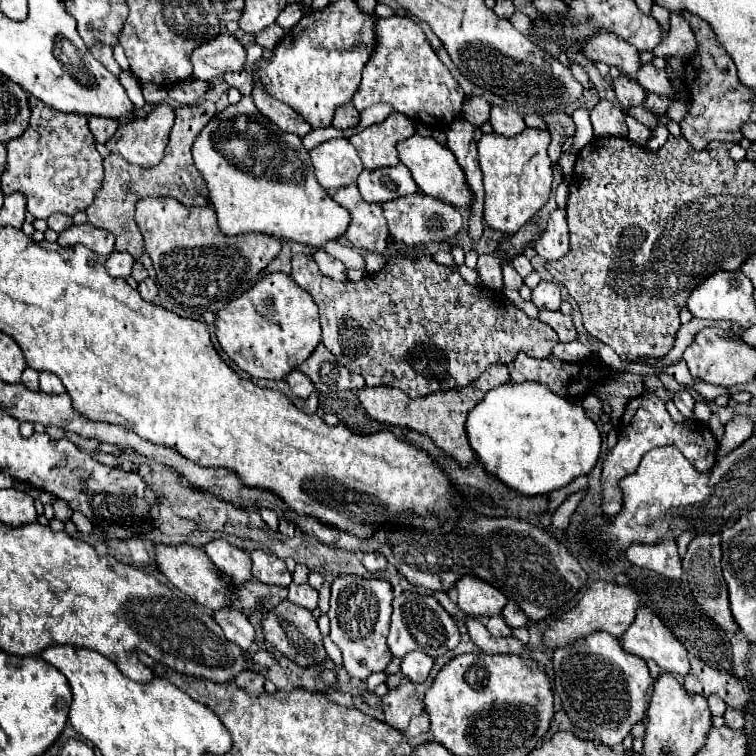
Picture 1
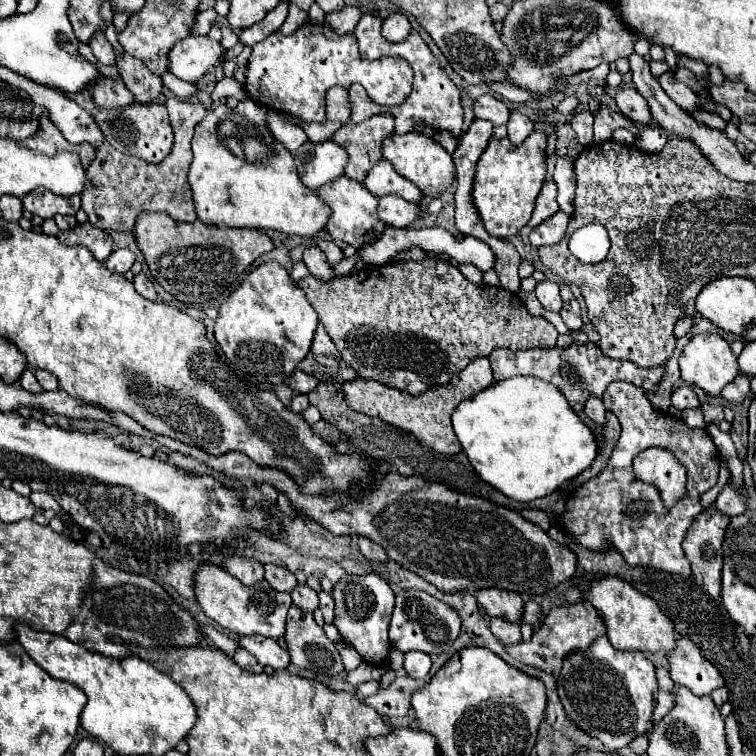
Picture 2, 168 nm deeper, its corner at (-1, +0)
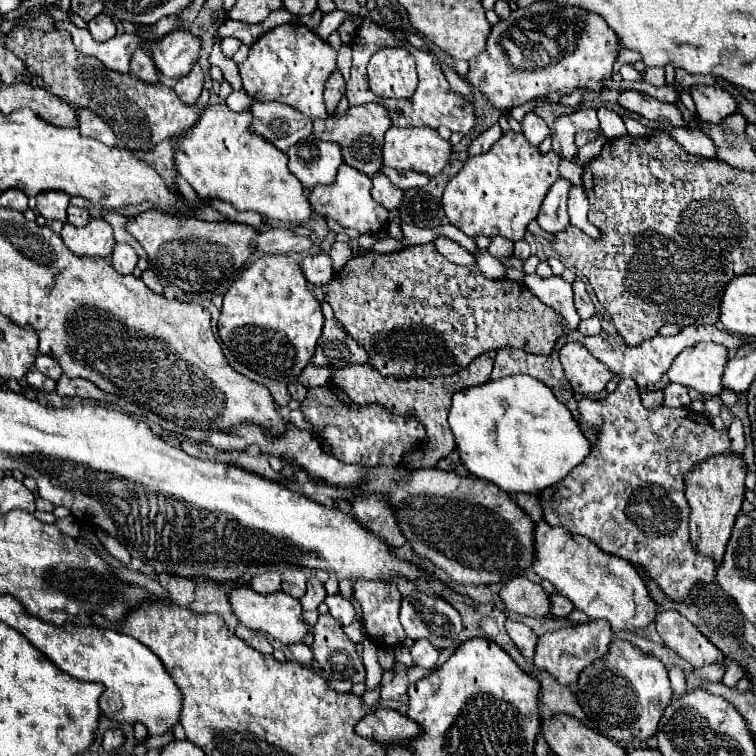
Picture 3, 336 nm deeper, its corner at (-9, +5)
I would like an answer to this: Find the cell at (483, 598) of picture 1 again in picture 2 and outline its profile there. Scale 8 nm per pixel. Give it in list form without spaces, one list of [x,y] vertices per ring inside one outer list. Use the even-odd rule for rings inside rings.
[[[479,589],[475,593],[477,603],[491,615],[491,617],[503,617],[511,619],[515,623],[521,621],[523,613],[523,599],[511,591],[503,589]]]

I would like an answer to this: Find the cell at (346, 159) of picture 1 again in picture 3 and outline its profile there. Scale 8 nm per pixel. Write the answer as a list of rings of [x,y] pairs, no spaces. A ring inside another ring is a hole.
[[[305,138],[303,142],[297,142],[295,146],[291,146],[287,150],[287,168],[291,170],[291,174],[305,186],[305,188],[313,188],[317,184],[331,184],[335,182],[335,174],[337,174],[337,168],[343,164],[343,158],[341,158],[341,148],[335,144],[335,142],[323,142],[323,140],[317,140],[317,138]]]

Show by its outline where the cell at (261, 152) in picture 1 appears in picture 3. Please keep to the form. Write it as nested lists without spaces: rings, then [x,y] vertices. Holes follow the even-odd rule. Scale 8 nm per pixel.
[[[213,104],[203,110],[195,126],[175,140],[177,172],[195,188],[201,198],[231,202],[237,210],[255,210],[263,218],[281,222],[305,222],[311,204],[305,190],[287,170],[287,156],[267,140],[249,132],[251,112],[233,112],[227,104]]]

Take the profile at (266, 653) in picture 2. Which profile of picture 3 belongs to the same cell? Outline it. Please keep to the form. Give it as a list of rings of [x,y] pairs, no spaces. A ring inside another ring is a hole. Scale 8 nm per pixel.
[[[299,642],[299,644],[291,644],[291,646],[289,646],[289,652],[291,652],[293,660],[299,662],[299,664],[303,664],[303,666],[311,664],[311,660],[313,660],[313,652],[311,652],[311,648],[309,648],[307,644],[303,644],[303,642]]]

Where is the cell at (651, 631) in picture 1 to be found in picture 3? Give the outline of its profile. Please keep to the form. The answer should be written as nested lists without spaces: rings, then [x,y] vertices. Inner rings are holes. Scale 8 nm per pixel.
[[[547,522],[535,524],[533,538],[533,572],[549,580],[559,594],[563,594],[577,606],[577,610],[583,610],[593,620],[609,620],[611,628],[615,630],[637,630],[655,620],[655,602],[649,598],[649,590],[631,562],[613,554],[605,554],[587,536],[571,534],[565,528],[553,528]]]

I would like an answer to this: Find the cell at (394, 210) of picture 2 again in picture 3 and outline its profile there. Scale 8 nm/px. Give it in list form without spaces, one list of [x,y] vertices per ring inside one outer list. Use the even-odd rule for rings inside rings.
[[[383,172],[373,174],[371,182],[373,182],[373,186],[371,186],[371,196],[373,196],[375,202],[379,202],[381,206],[385,206],[387,210],[395,210],[395,208],[401,204],[401,198],[403,198],[401,190],[395,188],[395,186],[391,184],[391,180],[389,180],[387,176],[383,176]]]

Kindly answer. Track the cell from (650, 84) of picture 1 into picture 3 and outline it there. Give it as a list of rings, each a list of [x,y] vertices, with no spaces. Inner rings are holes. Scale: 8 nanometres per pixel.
[[[697,86],[691,90],[691,96],[697,106],[697,116],[703,122],[719,124],[719,122],[723,122],[723,118],[739,112],[735,96],[731,92],[727,92],[725,88]]]

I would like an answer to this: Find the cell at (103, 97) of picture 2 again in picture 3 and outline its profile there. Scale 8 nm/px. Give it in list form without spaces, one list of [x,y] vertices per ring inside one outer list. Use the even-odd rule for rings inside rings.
[[[161,18],[155,26],[137,26],[135,34],[115,34],[115,38],[109,38],[107,42],[99,42],[91,38],[87,28],[75,26],[71,20],[63,20],[61,30],[71,32],[75,46],[89,56],[99,58],[107,68],[115,72],[129,72],[129,60],[137,48],[141,48],[147,42],[153,42],[155,38],[163,38],[163,34],[169,34],[177,30],[177,18]]]

